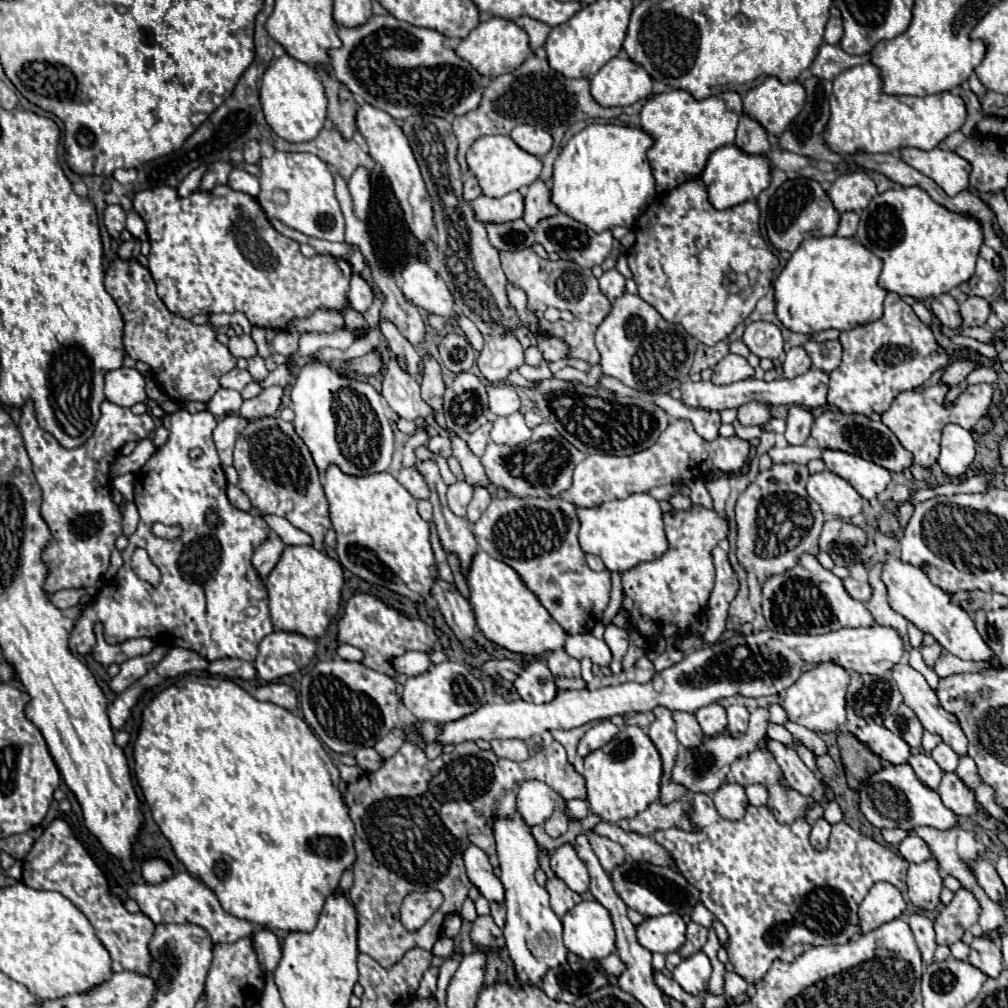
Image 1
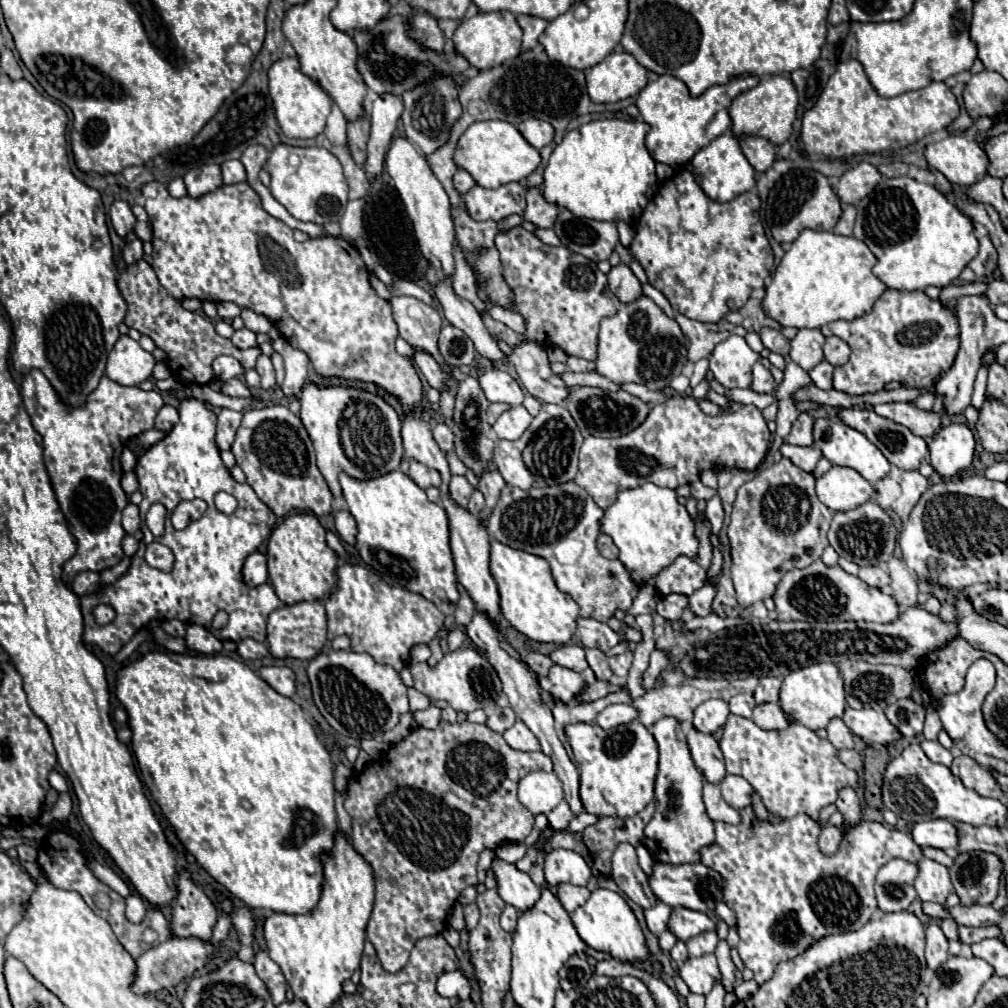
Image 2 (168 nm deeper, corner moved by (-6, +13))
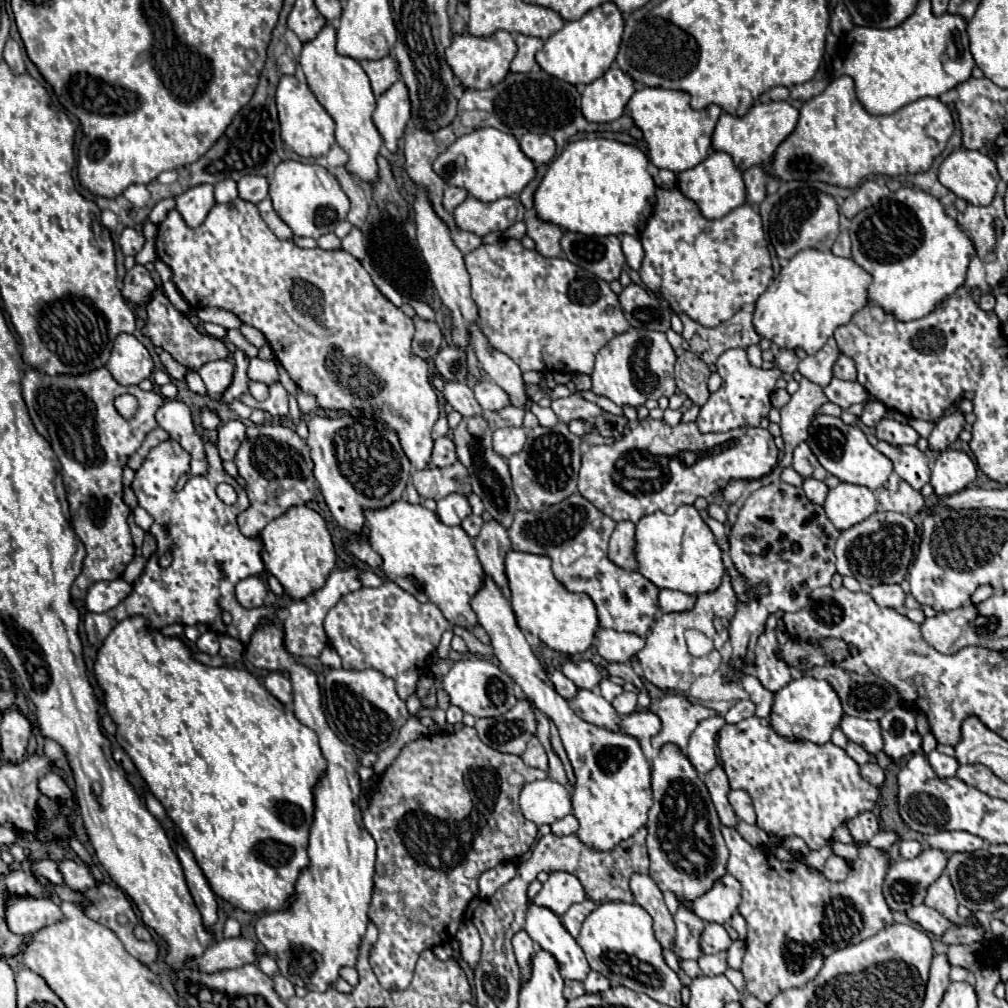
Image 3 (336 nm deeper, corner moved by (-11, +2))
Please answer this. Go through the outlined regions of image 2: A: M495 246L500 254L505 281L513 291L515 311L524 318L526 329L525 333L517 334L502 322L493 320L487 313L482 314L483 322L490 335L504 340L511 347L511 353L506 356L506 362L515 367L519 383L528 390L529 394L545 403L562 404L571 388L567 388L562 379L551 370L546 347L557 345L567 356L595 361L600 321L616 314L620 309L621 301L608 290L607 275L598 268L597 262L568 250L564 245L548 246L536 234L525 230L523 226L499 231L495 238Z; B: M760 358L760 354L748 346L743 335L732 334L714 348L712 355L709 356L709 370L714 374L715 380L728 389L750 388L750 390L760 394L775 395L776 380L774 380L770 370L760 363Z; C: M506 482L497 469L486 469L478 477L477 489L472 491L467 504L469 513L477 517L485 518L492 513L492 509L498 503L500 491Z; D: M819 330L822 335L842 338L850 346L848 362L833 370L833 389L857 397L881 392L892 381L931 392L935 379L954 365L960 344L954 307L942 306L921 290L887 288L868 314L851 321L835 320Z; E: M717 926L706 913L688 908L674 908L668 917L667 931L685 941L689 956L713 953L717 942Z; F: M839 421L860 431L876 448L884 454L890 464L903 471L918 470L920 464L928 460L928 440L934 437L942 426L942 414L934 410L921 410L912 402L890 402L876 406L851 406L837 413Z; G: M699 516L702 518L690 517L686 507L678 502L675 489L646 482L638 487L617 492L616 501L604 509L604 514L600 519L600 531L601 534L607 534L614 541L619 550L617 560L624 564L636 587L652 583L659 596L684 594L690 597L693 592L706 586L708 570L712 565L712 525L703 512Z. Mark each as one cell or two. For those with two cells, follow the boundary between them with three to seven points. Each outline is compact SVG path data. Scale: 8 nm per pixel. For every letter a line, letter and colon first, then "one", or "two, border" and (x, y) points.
A: two, border (511, 347), (524, 340), (531, 340), (545, 348)
B: two, border (759, 361), (751, 367), (749, 387)
C: two, border (477, 488), (484, 498), (484, 507), (480, 515)
D: one
E: two, border (714, 931), (707, 930), (684, 940)
F: two, border (872, 407), (881, 416), (905, 425), (913, 433), (927, 440)
G: two, border (692, 518), (694, 536), (697, 541), (695, 555), (678, 556), (652, 579), (652, 583)

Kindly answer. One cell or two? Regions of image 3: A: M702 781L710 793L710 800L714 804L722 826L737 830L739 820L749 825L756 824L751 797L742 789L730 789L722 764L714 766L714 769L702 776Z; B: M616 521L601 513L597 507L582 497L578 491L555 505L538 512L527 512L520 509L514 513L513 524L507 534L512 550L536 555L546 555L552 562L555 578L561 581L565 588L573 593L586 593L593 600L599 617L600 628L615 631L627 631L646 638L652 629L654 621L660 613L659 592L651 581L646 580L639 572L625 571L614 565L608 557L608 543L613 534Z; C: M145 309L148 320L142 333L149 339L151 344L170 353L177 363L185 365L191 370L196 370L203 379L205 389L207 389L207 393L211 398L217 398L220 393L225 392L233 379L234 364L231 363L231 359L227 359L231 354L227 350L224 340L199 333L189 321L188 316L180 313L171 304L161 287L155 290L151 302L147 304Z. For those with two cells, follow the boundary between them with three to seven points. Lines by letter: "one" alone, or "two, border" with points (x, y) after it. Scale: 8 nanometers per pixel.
A: two, border (732, 790), (728, 794), (727, 800), (739, 819)
B: one
C: two, border (226, 358), (208, 360), (196, 370)

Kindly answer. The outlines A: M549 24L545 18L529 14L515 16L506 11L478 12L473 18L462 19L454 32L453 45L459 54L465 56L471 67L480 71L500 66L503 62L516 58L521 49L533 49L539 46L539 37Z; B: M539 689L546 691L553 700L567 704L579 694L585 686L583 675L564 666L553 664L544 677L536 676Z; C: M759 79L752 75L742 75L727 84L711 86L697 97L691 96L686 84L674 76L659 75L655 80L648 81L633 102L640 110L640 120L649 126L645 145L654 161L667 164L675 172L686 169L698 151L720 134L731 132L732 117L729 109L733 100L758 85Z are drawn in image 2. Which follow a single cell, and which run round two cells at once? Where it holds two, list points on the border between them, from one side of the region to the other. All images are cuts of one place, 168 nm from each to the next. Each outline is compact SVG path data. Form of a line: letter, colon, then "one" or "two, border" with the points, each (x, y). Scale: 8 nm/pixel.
A: two, border (516, 16), (515, 20), (522, 31), (520, 45), (523, 48)
B: one
C: one

